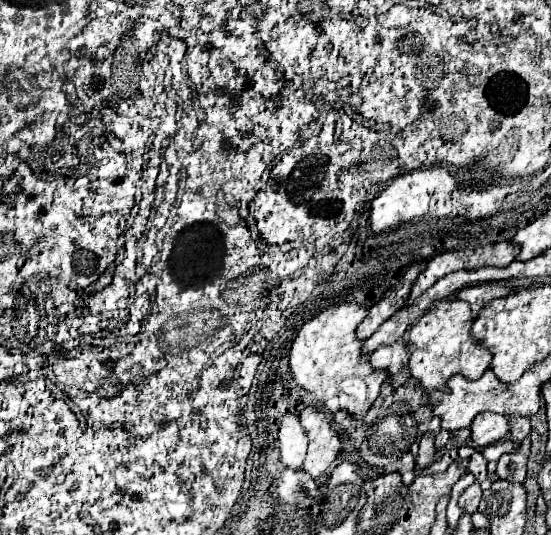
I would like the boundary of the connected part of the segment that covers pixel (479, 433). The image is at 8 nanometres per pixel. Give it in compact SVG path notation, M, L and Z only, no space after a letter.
M482 412L472 420L470 432L472 432L472 442L478 448L484 448L504 440L504 436L510 432L510 420L500 414Z

